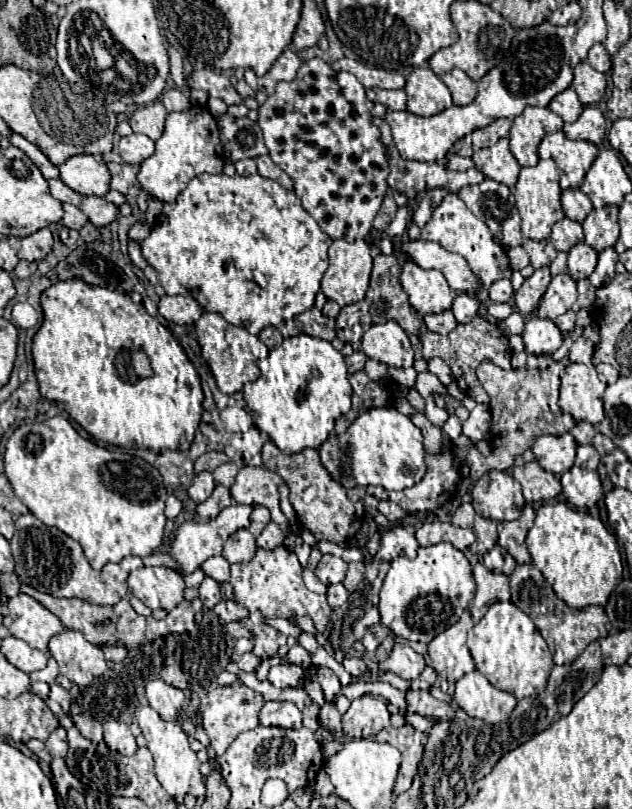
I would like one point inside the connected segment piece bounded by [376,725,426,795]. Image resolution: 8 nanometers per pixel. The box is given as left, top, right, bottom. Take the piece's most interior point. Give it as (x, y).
(407, 740)

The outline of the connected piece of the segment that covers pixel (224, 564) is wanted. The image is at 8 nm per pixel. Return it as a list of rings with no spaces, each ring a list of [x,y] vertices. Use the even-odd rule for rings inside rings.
[[[220,555],[206,559],[206,561],[202,563],[202,571],[204,571],[206,575],[214,577],[218,583],[224,583],[224,581],[230,579],[230,563],[228,563],[224,557],[220,557]]]

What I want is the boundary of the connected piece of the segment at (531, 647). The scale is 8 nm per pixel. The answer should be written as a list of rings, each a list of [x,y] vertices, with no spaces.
[[[511,599],[494,603],[488,613],[474,625],[472,635],[468,635],[468,649],[474,657],[476,669],[494,687],[514,695],[516,699],[542,693],[554,667],[544,637],[538,633],[532,619],[524,611],[520,611]]]

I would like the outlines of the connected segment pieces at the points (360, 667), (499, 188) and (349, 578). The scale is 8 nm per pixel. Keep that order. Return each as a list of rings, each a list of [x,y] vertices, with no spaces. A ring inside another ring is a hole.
[[[360,657],[346,659],[342,665],[344,665],[344,669],[346,669],[350,675],[362,675],[362,673],[366,673],[367,671],[366,663],[364,663],[364,659],[360,659]]]
[[[484,179],[478,185],[458,189],[456,195],[474,215],[484,217],[484,223],[490,227],[496,243],[502,247],[522,245],[520,215],[514,203],[510,205],[510,189],[506,185]]]
[[[350,563],[350,569],[348,569],[346,579],[344,579],[344,587],[352,593],[362,579],[364,579],[364,565],[362,563]]]

